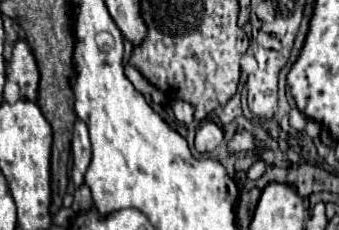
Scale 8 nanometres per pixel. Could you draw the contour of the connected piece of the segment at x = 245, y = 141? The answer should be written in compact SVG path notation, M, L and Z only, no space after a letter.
M247 131L235 133L233 139L229 141L229 149L231 149L233 153L237 153L237 151L247 151L247 149L251 149L251 147L255 147L255 139L253 139Z

